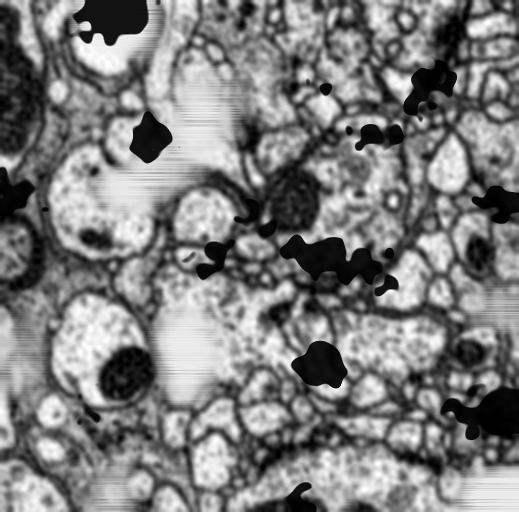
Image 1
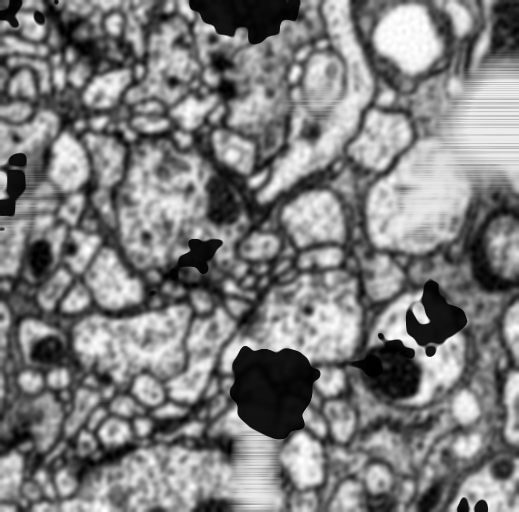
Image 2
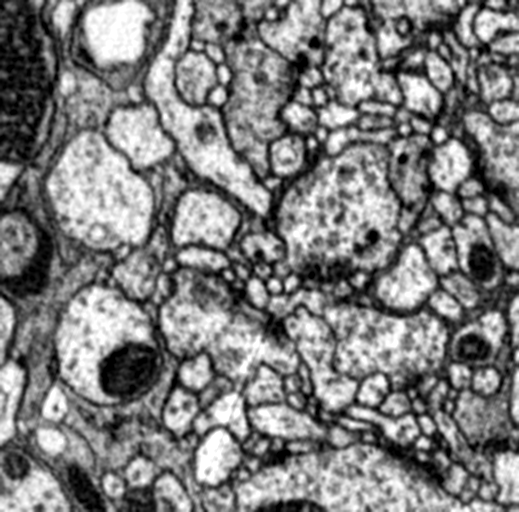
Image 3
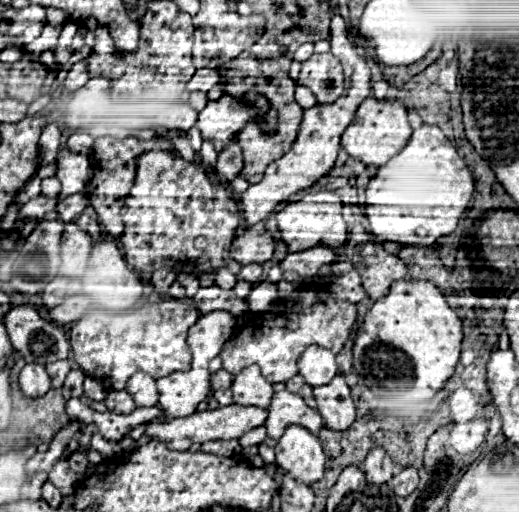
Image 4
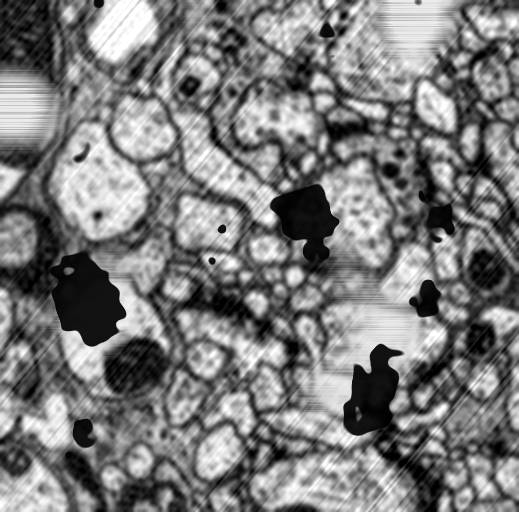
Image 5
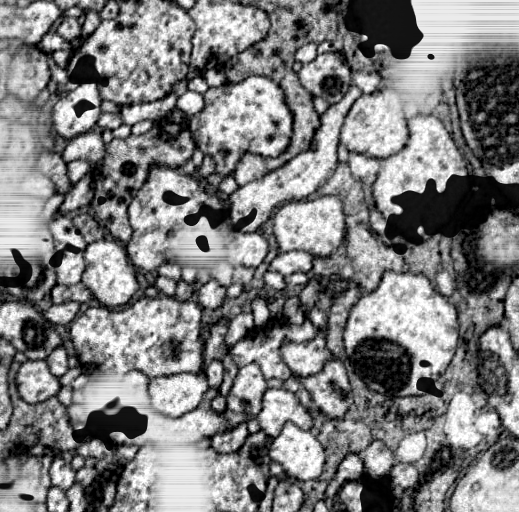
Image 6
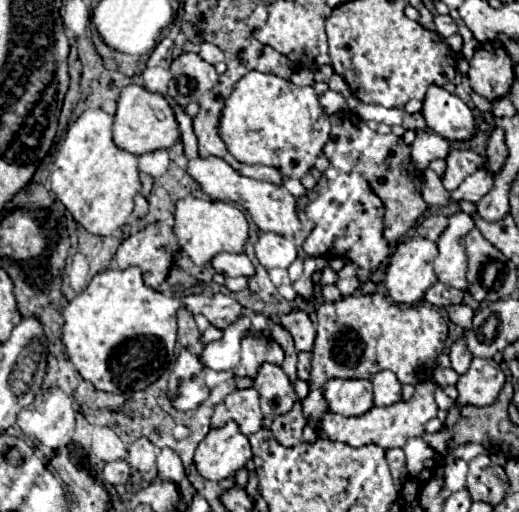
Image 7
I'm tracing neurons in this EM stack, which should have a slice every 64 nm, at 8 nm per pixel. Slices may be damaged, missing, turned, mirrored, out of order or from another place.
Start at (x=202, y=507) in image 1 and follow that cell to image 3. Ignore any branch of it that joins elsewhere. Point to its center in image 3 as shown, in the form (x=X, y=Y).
(x=220, y=502)

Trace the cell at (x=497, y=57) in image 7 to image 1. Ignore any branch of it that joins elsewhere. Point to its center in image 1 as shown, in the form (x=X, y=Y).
(x=497, y=87)

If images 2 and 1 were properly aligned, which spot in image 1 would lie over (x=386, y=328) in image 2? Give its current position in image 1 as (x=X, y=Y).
(x=132, y=328)

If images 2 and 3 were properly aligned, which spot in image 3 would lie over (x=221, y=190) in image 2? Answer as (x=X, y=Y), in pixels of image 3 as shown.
(x=297, y=190)

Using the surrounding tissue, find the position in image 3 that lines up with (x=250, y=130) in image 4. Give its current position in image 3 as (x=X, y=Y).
(x=268, y=130)

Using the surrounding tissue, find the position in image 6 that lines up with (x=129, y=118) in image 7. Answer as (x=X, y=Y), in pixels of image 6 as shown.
(x=389, y=118)

